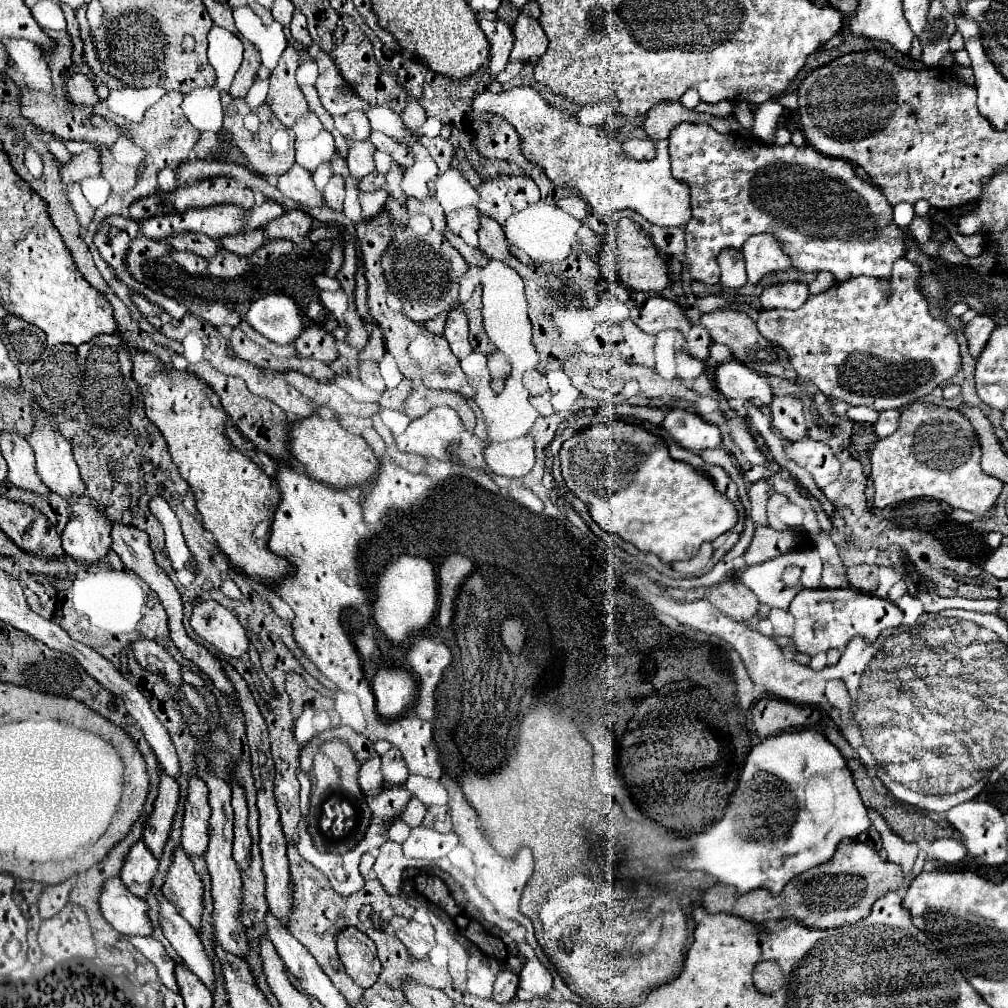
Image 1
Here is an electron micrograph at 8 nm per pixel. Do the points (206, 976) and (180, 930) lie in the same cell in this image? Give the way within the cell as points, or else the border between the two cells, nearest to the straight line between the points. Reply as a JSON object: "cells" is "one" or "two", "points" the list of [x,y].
{"cells":"one","points":[[192,953]]}

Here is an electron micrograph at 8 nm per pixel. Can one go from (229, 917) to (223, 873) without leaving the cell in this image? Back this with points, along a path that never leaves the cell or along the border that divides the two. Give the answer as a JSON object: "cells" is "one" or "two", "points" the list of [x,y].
{"cells":"one","points":[[227,894]]}

